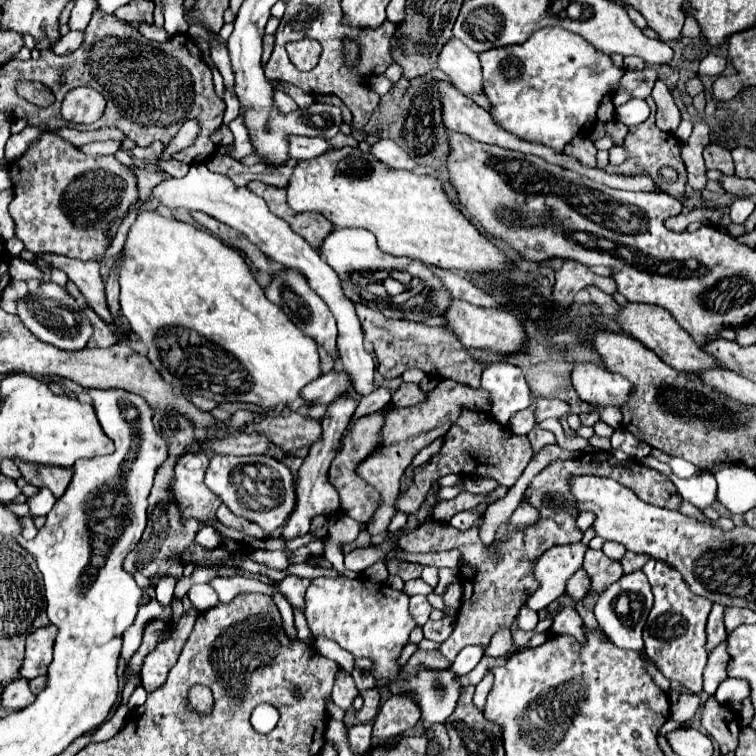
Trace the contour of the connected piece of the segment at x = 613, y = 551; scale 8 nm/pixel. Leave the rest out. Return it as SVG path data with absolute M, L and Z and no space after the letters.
M605 542L605 544L603 544L603 552L605 552L609 558L619 560L619 558L623 556L623 552L625 552L625 546L623 546L623 544L617 544L617 542Z

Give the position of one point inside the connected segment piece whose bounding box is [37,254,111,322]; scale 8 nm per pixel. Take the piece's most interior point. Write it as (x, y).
(85, 275)

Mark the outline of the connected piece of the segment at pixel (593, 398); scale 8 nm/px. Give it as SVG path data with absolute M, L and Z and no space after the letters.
M577 362L573 366L571 380L579 398L593 406L621 406L633 390L627 378L593 362Z

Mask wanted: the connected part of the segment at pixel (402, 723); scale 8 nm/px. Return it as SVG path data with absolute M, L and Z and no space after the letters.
M409 692L393 694L373 720L373 736L395 736L415 726L419 720L419 704Z

